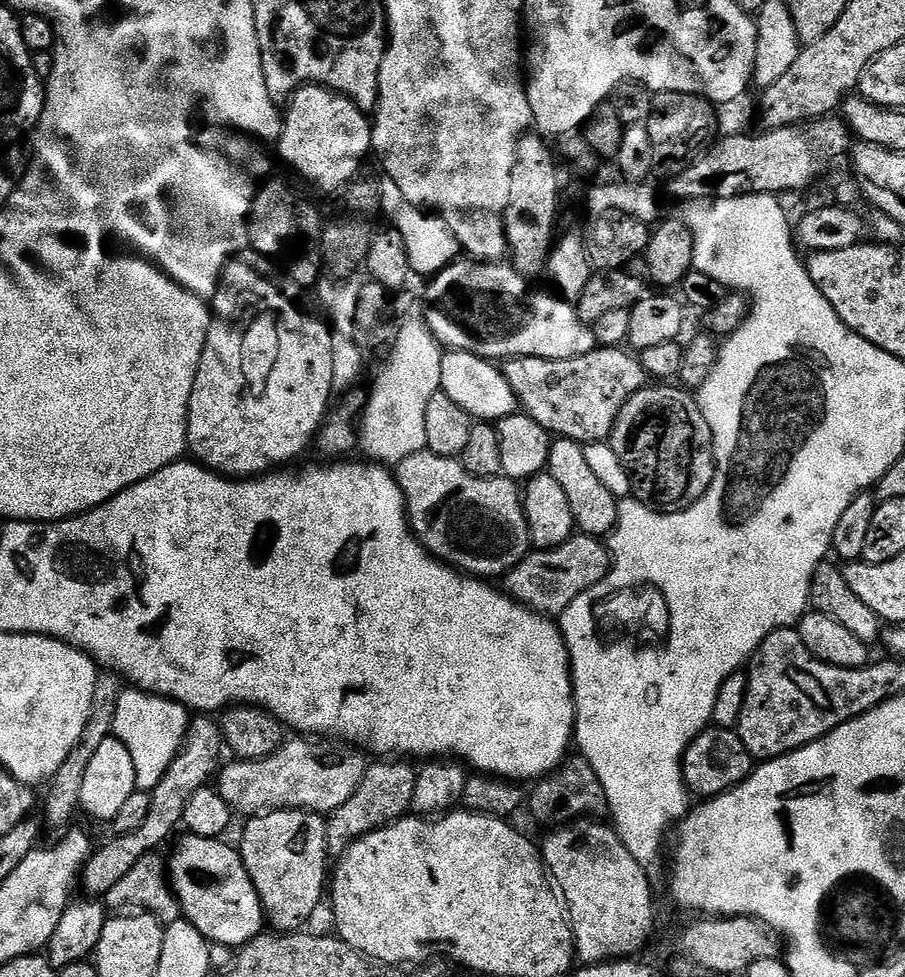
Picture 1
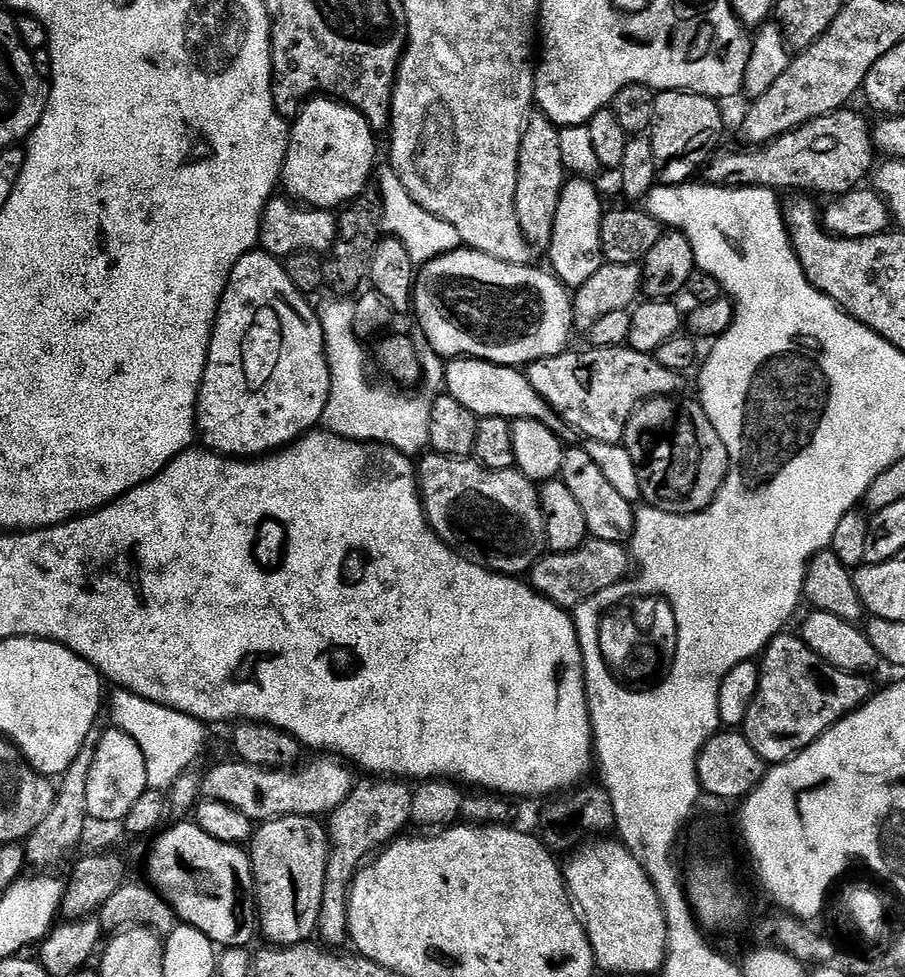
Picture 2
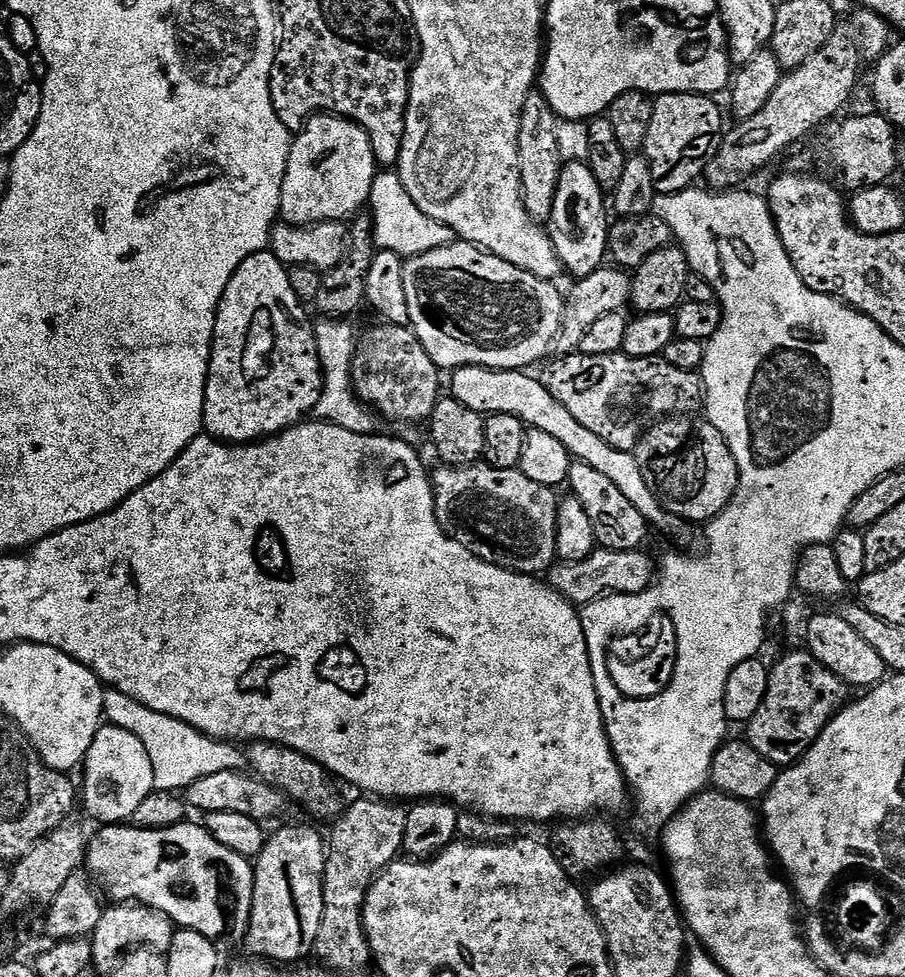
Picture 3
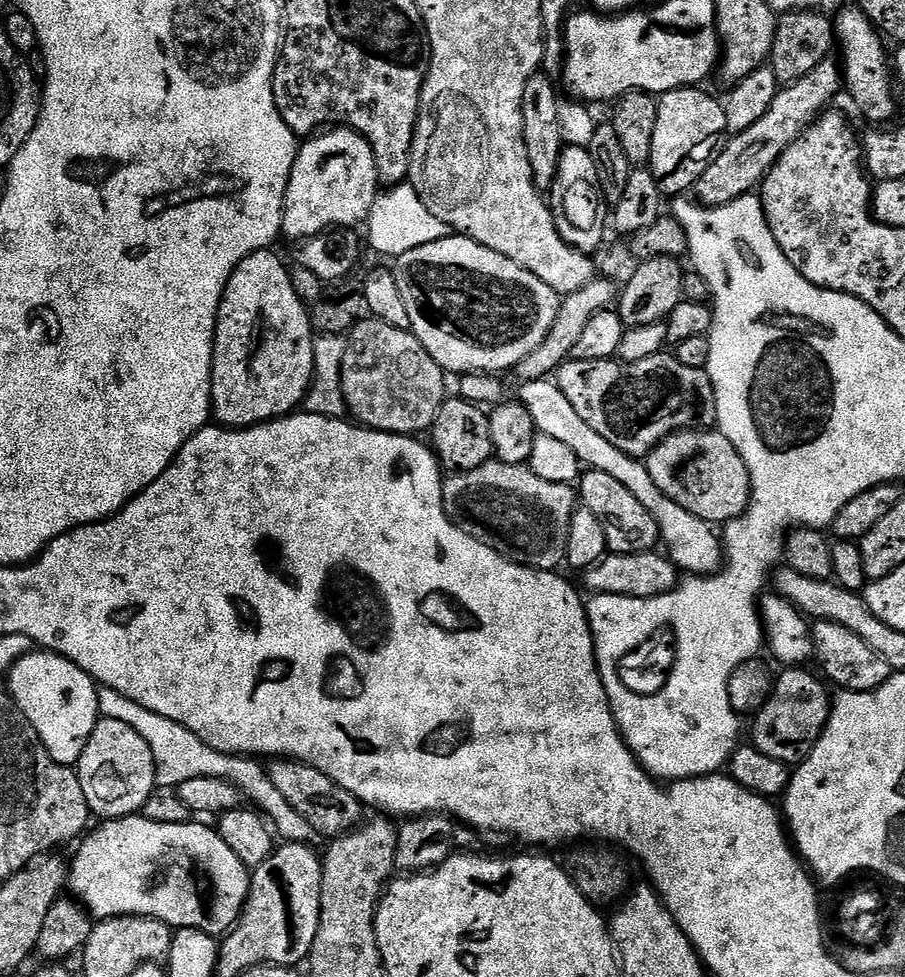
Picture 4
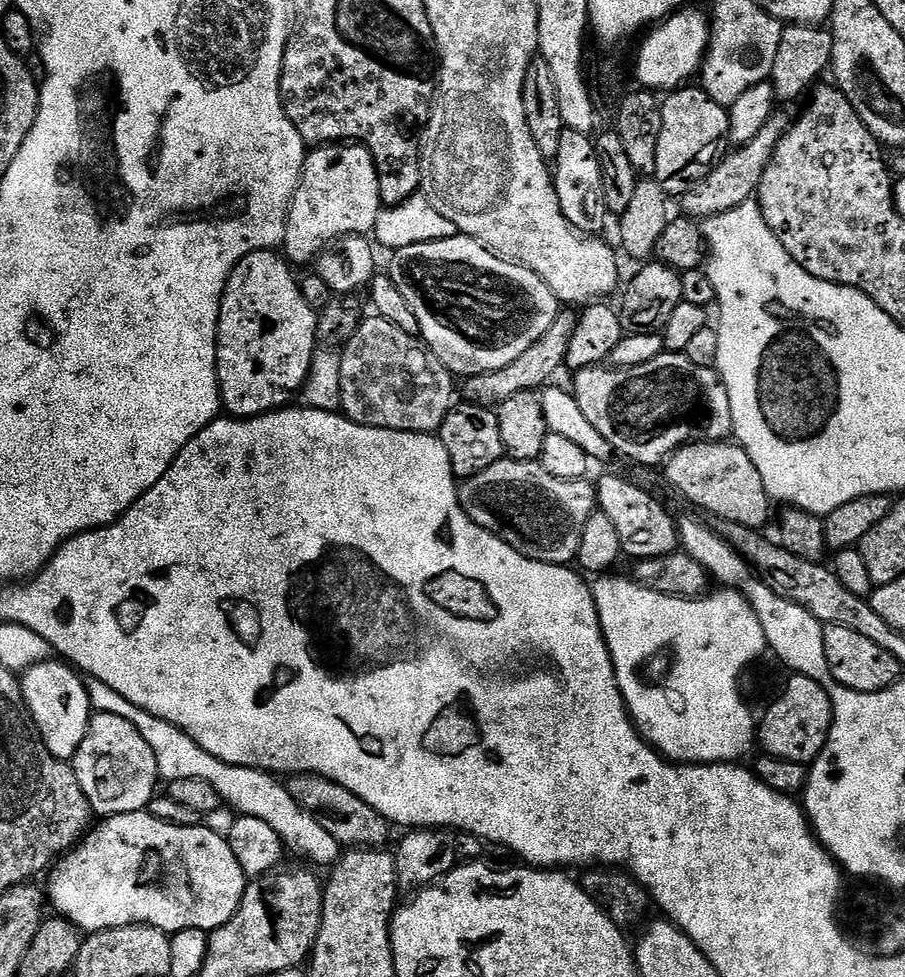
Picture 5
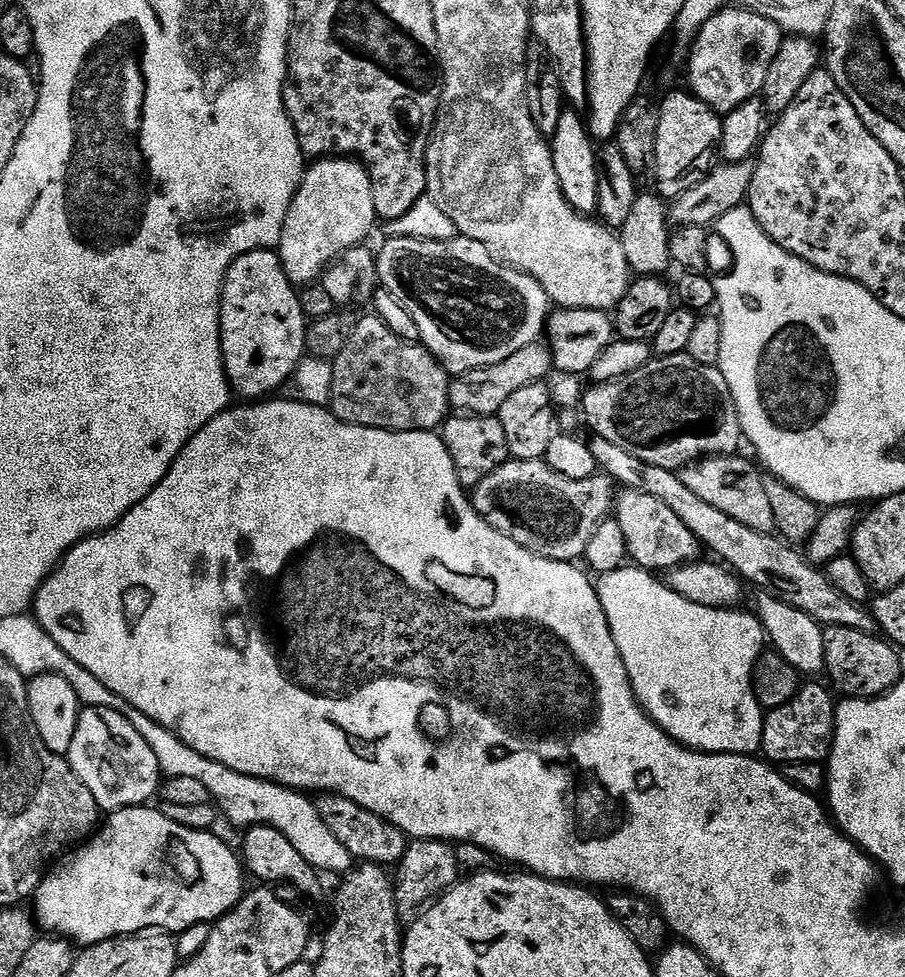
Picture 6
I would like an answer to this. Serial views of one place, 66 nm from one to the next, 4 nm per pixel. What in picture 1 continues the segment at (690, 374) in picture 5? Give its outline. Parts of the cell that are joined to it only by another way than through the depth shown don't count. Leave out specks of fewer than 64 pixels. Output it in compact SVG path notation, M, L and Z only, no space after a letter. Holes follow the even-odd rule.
M597 346L590 354L582 354L582 358L566 358L551 360L550 358L534 358L533 356L514 356L503 361L502 371L506 381L513 387L519 400L519 407L538 426L542 426L549 434L565 440L576 440L582 445L604 442L612 435L612 427L626 402L649 383L650 377L640 365L635 355L627 356L623 347L605 348Z

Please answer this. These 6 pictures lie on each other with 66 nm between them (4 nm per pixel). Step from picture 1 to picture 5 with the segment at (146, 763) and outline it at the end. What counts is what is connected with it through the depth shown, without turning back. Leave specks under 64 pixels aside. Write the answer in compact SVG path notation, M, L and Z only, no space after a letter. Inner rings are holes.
M89 679L88 697L96 712L109 712L118 714L118 718L126 718L142 738L146 738L146 746L154 750L156 759L156 770L159 779L164 782L171 782L177 778L202 778L202 782L210 782L214 790L218 790L221 801L233 808L233 813L250 818L259 818L261 822L267 822L270 830L278 834L280 843L284 845L289 853L297 852L309 865L325 864L331 866L340 859L342 846L330 834L326 834L326 829L318 826L314 818L294 798L290 798L287 787L283 783L279 784L277 777L271 772L263 772L261 768L247 768L246 766L234 766L230 762L222 762L222 758L214 758L214 754L206 754L194 738L190 738L182 730L178 730L170 722L162 718L154 718L146 714L134 702L126 702L118 690L110 690L106 682L98 682Z

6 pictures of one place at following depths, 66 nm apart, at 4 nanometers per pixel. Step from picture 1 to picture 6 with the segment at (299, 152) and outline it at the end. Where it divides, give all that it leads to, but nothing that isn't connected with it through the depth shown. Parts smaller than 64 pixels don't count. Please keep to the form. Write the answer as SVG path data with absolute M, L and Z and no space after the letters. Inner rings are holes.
M320 158L307 165L302 182L292 199L286 222L282 226L282 238L278 245L278 255L286 270L286 278L294 286L317 283L323 277L328 265L339 258L348 248L359 248L378 224L374 210L372 183L364 165L355 158Z

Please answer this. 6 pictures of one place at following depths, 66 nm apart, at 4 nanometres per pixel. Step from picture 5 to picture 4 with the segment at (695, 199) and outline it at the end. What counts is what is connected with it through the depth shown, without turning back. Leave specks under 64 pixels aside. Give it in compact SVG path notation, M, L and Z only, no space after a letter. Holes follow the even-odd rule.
M835 59L823 60L810 74L798 78L793 84L785 84L770 102L770 110L746 130L735 133L725 143L724 149L706 166L706 174L698 178L694 196L705 208L726 206L738 198L749 195L763 185L764 177L778 158L796 139L810 127L813 120L829 107L828 104L842 92L842 68Z

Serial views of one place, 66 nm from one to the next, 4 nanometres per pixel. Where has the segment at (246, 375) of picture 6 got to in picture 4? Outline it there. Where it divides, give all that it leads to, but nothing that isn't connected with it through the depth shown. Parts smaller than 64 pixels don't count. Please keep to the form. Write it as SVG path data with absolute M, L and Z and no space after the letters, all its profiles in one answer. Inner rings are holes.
M265 250L247 256L234 270L234 274L224 291L224 296L220 300L220 309L216 319L214 350L212 351L212 410L215 419L220 419L217 421L225 428L253 428L256 424L265 424L267 420L276 420L280 416L287 416L297 411L303 405L304 398L308 394L308 389L312 387L312 381L316 375L314 329L309 309L298 298L298 294L294 294L289 265L284 265L274 253L275 251Z

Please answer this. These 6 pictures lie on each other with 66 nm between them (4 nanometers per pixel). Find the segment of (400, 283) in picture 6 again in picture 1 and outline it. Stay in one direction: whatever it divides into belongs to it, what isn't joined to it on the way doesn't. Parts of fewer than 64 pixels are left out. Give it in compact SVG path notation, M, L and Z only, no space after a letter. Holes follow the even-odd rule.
M451 263L447 268L441 269L431 277L432 285L428 288L429 298L445 308L445 312L427 313L426 316L432 333L445 349L473 352L474 355L488 361L503 362L511 360L514 356L533 356L551 360L582 358L582 354L590 354L598 346L591 327L582 323L579 311L567 299L559 295L551 296L540 288L528 288L529 281L526 277L507 263L462 263Z

